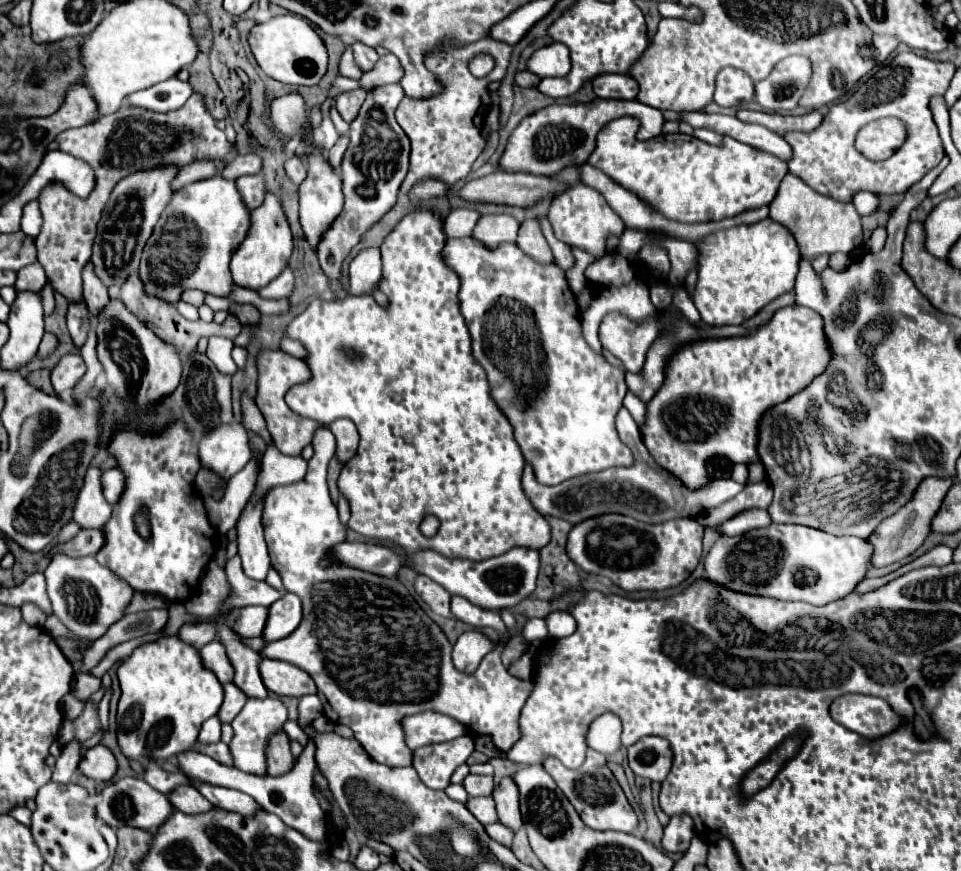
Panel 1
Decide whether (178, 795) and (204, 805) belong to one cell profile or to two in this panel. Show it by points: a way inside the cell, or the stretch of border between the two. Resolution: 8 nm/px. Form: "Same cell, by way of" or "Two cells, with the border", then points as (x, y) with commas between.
Same cell, by way of (190, 801)

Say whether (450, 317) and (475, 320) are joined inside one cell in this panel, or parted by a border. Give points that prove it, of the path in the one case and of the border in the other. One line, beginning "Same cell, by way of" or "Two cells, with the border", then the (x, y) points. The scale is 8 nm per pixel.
Two cells, with the border (459, 279), (460, 289), (458, 292), (458, 298), (460, 312), (464, 317), (466, 326), (469, 328), (469, 333), (471, 336), (472, 356), (477, 360)

